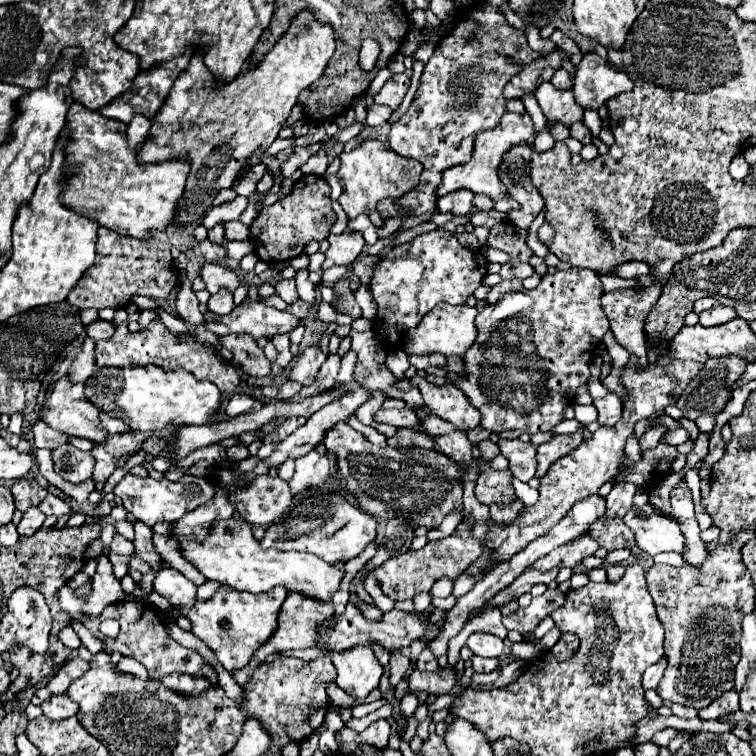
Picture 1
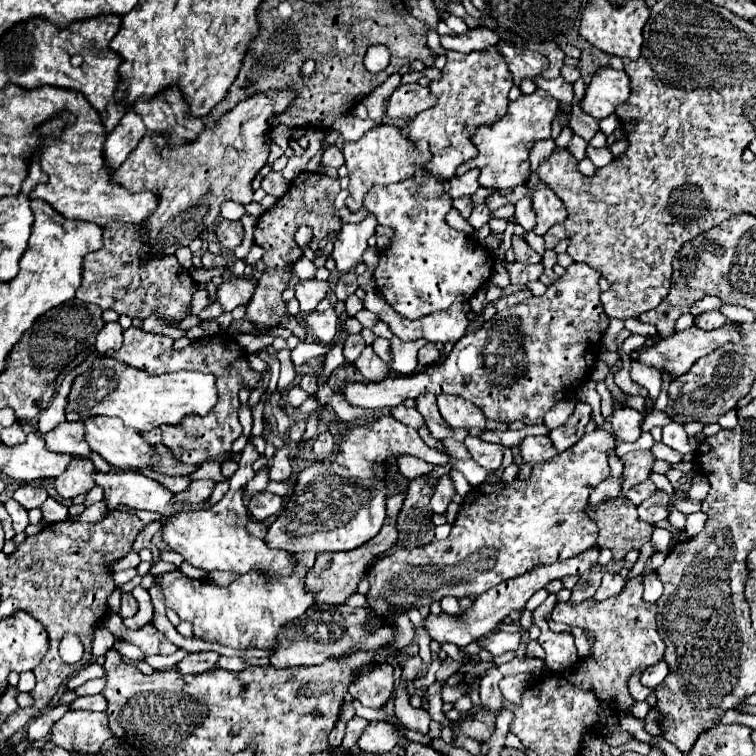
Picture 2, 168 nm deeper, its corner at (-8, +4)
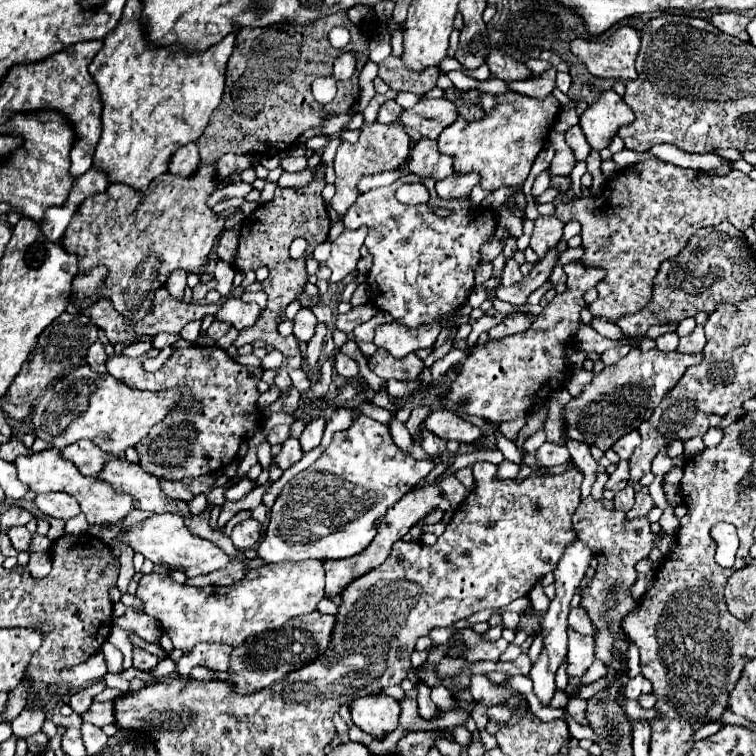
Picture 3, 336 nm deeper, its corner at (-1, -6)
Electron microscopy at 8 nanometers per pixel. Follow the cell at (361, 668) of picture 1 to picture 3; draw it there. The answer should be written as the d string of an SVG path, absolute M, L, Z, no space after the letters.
M365 696L351 702L353 724L377 740L397 728L399 712L399 702L389 696Z

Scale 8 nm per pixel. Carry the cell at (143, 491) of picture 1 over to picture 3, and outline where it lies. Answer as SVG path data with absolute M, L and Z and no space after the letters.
M51 448L51 450L39 452L39 454L31 454L31 456L19 456L15 460L15 464L17 464L19 480L23 484L27 484L31 492L35 492L35 494L43 494L43 492L67 492L67 494L75 496L77 502L79 502L79 506L81 506L81 512L85 514L85 518L89 522L89 526L117 522L117 520L125 518L131 512L131 508L133 508L133 498L129 498L129 494L115 492L109 484L101 482L99 478L83 476L73 466L73 462L61 458L59 450Z

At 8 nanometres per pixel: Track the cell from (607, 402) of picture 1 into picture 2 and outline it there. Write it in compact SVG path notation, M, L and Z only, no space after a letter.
M616 406L614 414L610 418L612 422L612 430L616 432L618 440L622 442L634 442L640 436L640 420L642 414L634 408L626 408L626 406Z

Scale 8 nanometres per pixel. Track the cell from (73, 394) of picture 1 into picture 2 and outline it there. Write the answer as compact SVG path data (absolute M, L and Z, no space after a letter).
M92 416L92 420L84 420L84 434L90 448L120 470L138 470L158 462L144 436L126 428L122 420Z

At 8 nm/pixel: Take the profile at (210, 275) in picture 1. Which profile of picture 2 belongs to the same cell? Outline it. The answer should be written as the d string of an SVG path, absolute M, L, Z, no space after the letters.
M232 276L218 286L218 296L216 298L220 300L224 312L230 312L240 304L248 304L252 292L254 292L254 282L252 280L248 280L244 276L240 276L240 278Z

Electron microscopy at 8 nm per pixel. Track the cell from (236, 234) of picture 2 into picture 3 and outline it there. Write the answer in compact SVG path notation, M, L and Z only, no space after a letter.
M225 230L219 238L219 246L217 246L217 256L225 262L233 262L235 254L237 254L237 244L239 244L239 238L237 238L237 232L235 230Z

